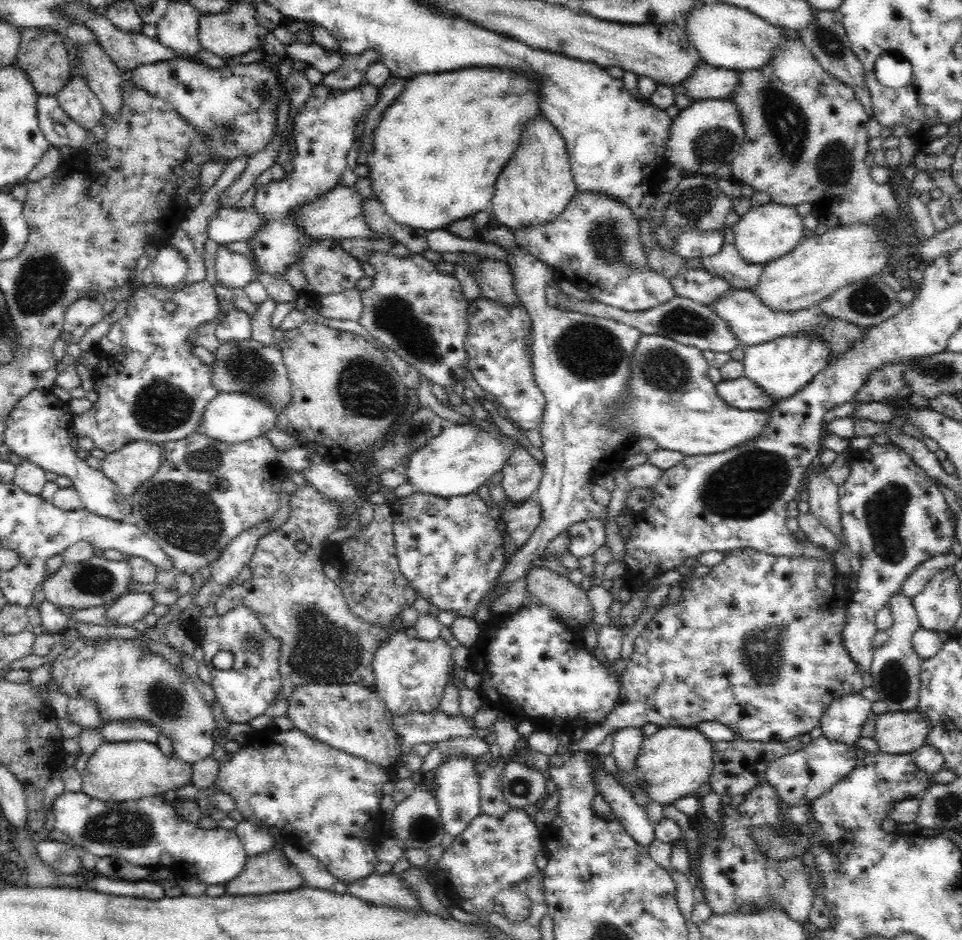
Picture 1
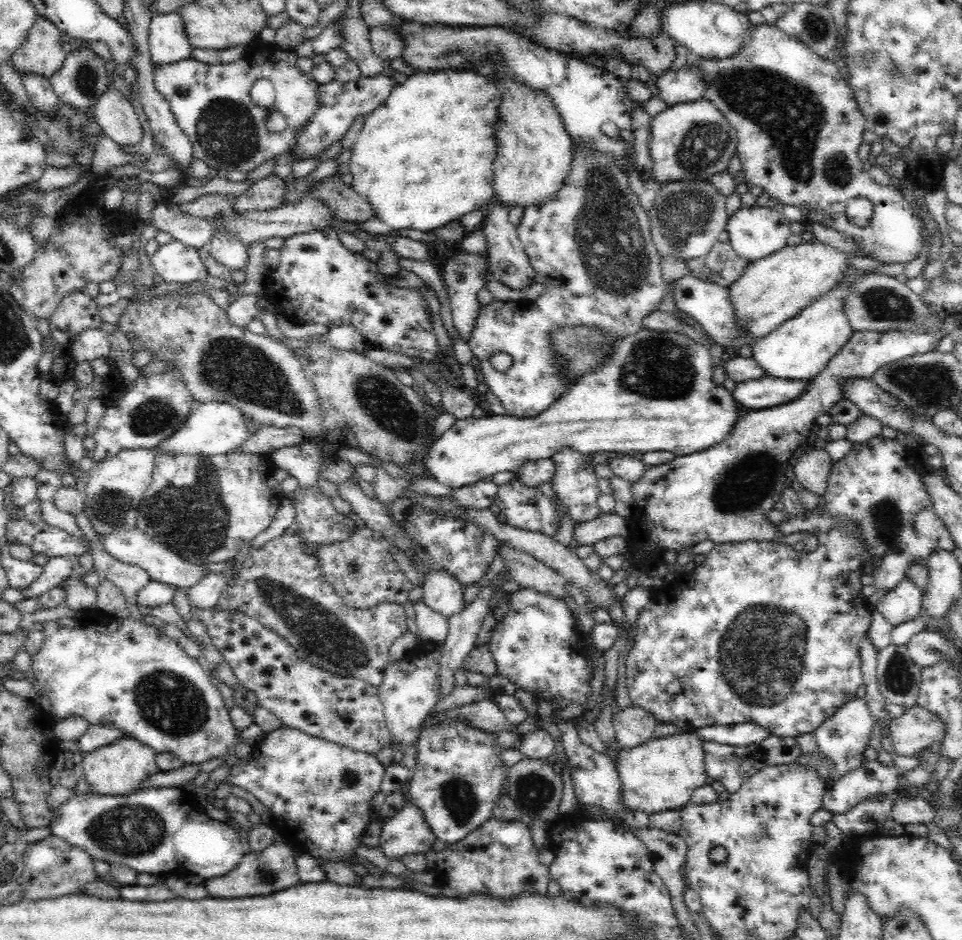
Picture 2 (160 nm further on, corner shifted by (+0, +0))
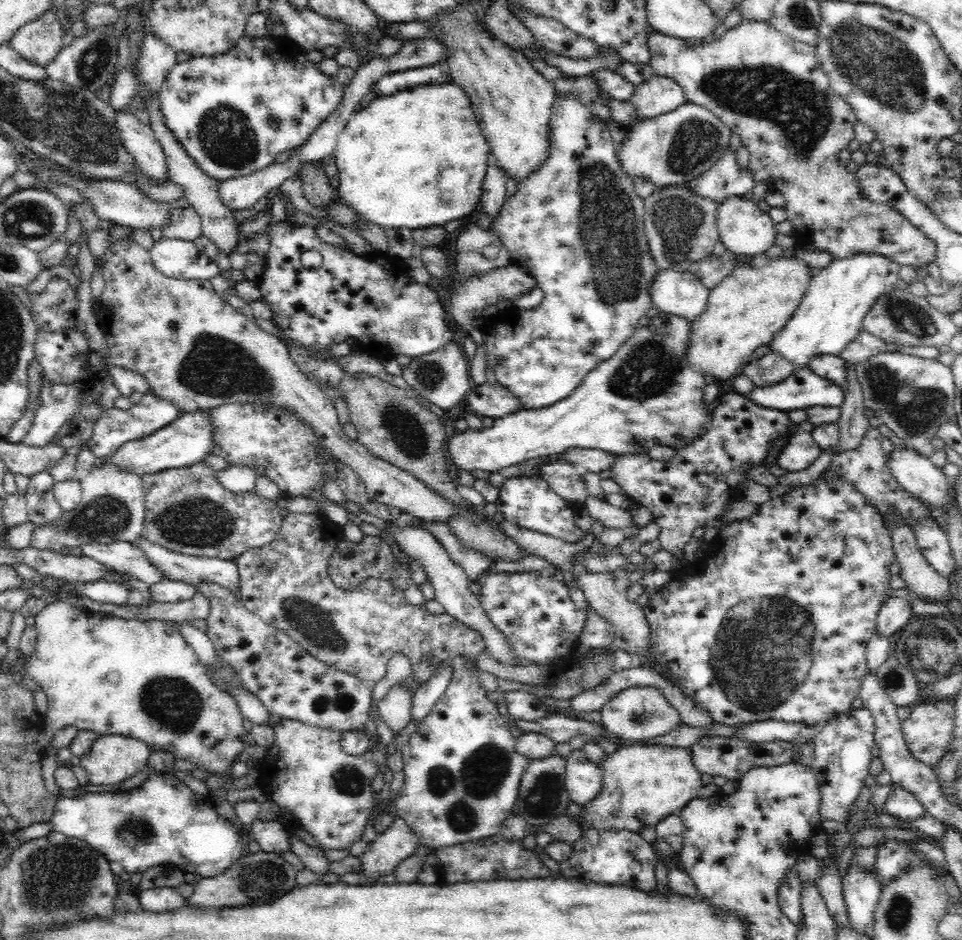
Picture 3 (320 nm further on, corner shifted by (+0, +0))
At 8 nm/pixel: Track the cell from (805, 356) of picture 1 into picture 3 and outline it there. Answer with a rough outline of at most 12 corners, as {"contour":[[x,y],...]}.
{"contour":[[878,253],[834,259],[770,342],[805,368],[839,356],[900,264]]}

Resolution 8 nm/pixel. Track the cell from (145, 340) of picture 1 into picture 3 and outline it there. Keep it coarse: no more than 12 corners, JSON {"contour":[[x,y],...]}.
{"contour":[[144,394],[130,410],[106,409],[87,446],[112,457],[178,418],[176,405]]}

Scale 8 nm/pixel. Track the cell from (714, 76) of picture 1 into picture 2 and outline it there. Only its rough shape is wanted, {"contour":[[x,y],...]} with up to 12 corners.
{"contour":[[689,67],[656,80],[668,107],[703,98],[703,74]]}

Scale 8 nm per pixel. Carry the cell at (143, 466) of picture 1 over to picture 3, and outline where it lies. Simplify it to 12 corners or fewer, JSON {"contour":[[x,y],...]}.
{"contour":[[106,463],[82,500],[35,525],[31,546],[65,554],[142,537],[142,478]]}

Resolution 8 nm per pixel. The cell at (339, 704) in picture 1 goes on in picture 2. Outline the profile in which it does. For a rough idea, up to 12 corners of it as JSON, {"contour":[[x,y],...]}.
{"contour":[[204,609],[209,641],[282,725],[371,755],[377,686],[302,661],[243,612]]}

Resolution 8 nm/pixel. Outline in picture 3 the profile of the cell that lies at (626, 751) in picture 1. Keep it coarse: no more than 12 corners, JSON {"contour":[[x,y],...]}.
{"contour":[[653,686],[614,694],[601,710],[612,734],[644,743],[682,725]]}

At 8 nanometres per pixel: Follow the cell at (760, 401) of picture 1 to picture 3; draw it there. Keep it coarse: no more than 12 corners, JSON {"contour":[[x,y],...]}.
{"contour":[[808,368],[748,394],[760,406],[841,407],[845,391]]}

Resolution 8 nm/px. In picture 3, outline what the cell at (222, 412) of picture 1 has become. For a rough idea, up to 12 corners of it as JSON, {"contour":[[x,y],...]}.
{"contour":[[182,413],[120,446],[94,466],[138,477],[199,463],[211,454],[212,422]]}

